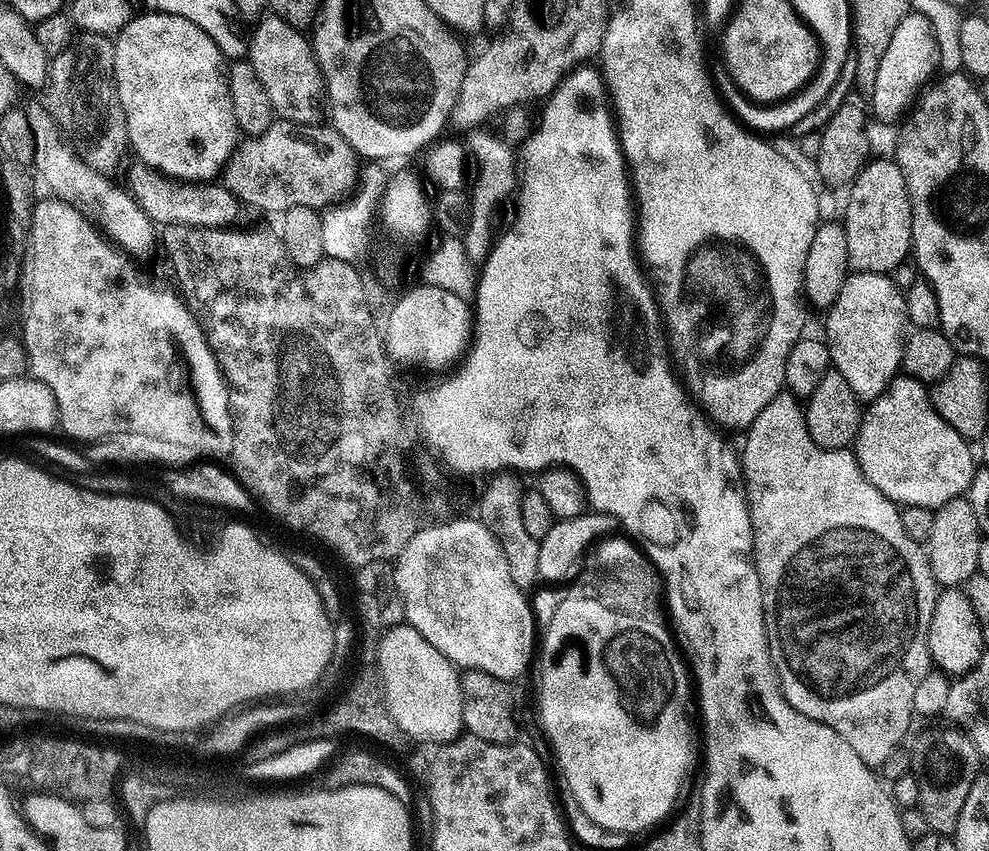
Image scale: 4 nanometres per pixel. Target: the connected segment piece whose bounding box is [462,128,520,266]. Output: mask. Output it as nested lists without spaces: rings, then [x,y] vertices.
[[[482,128],[475,129],[467,135],[469,136],[468,140],[466,139],[467,151],[471,154],[471,157],[473,154],[478,162],[478,176],[472,186],[472,192],[470,191],[468,196],[470,224],[465,234],[462,234],[462,241],[466,255],[475,266],[483,265],[492,245],[492,236],[488,234],[488,211],[500,199],[510,193],[513,195],[517,191],[520,173],[517,155],[515,158],[510,148],[512,146],[499,135],[496,137],[490,132],[484,131],[488,130]]]

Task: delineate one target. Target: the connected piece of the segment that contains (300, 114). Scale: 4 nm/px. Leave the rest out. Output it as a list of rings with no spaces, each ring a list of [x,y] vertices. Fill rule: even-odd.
[[[268,14],[251,29],[248,41],[248,63],[254,66],[254,74],[262,81],[266,89],[266,98],[270,98],[270,106],[273,113],[281,120],[289,120],[294,124],[318,124],[321,123],[320,111],[326,108],[326,89],[324,76],[320,72],[320,64],[316,60],[309,37],[301,29],[290,26],[281,16]]]

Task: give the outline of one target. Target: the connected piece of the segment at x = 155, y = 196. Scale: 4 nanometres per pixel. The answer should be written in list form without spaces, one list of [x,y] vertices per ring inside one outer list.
[[[157,168],[139,169],[140,176],[132,176],[127,187],[142,210],[157,226],[185,224],[195,228],[227,228],[235,220],[238,201],[230,189],[220,182],[187,182],[164,176]]]

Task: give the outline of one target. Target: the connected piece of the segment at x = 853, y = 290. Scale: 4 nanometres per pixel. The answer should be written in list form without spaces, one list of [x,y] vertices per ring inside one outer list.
[[[853,271],[842,282],[838,298],[827,309],[828,321],[824,324],[823,335],[828,346],[828,359],[835,372],[846,378],[850,390],[854,390],[861,402],[878,399],[901,371],[908,324],[904,298],[905,293],[891,275]]]

